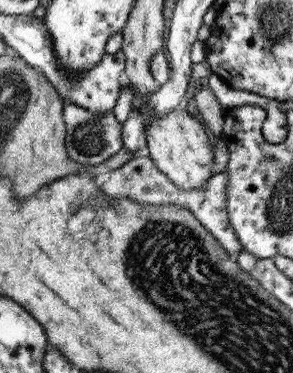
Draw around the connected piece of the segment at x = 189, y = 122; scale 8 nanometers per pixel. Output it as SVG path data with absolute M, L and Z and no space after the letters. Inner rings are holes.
M181 106L165 116L156 116L152 120L148 120L146 124L147 132L146 139L148 149L150 150L150 157L153 159L155 167L167 176L169 180L173 181L180 189L192 190L192 188L200 188L202 184L206 184L214 175L211 172L213 169L213 149L209 143L209 138L203 129L203 125L199 121L191 117L185 111L184 106Z

